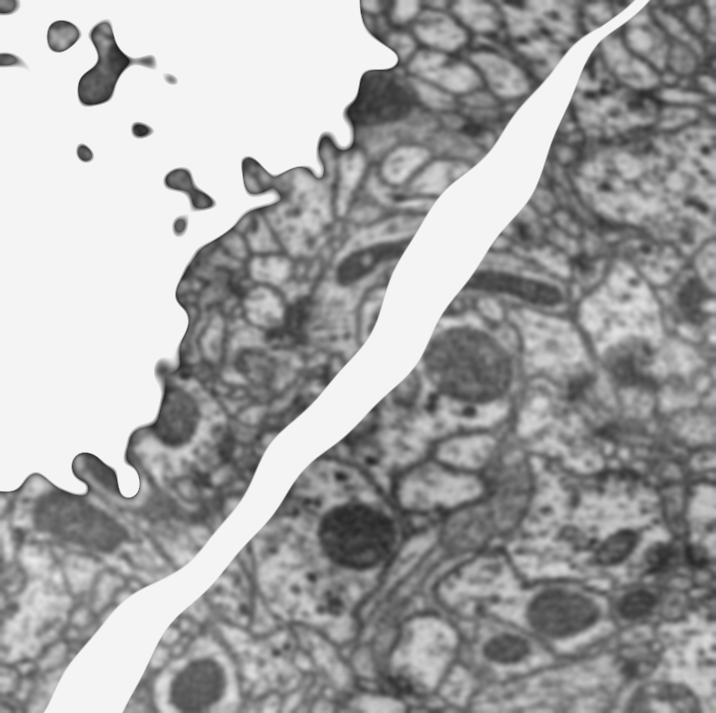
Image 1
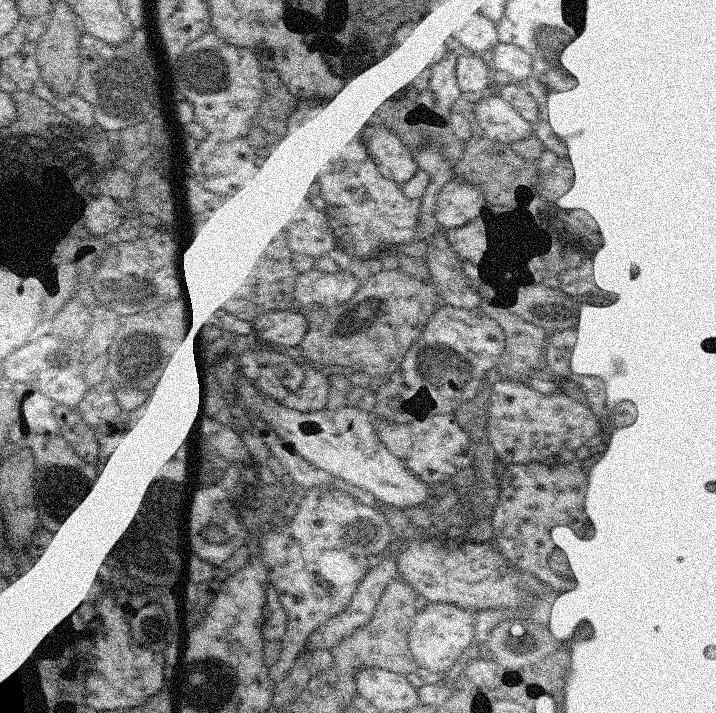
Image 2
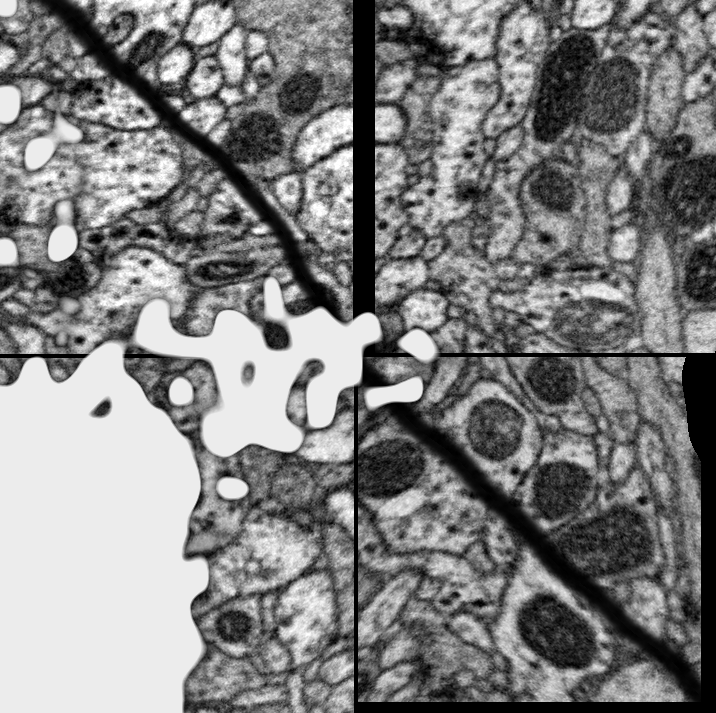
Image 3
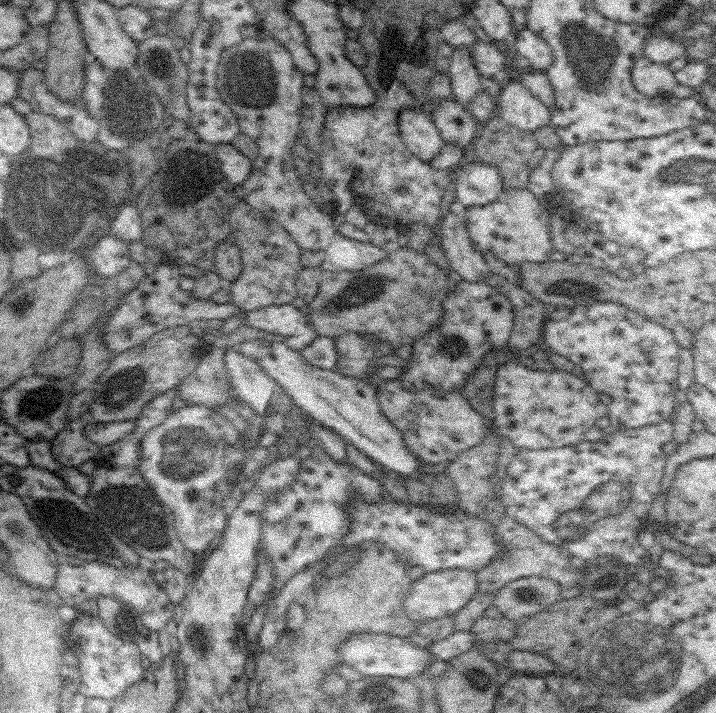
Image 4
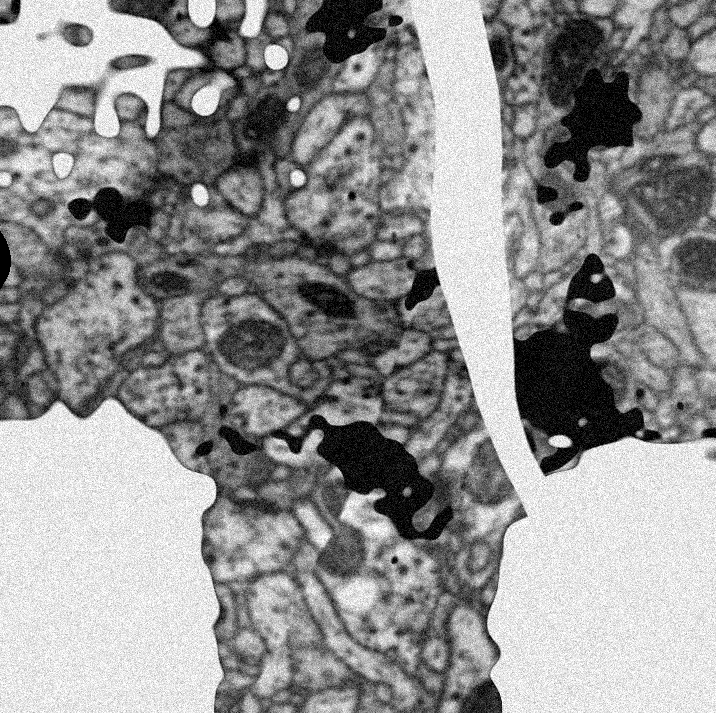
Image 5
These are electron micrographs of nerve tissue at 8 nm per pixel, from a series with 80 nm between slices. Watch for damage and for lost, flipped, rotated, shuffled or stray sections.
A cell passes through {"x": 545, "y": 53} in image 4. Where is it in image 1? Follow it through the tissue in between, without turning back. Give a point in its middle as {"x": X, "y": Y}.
{"x": 479, "y": 15}

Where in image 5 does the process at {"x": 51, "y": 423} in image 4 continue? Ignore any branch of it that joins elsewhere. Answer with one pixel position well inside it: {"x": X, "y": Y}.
{"x": 689, "y": 386}

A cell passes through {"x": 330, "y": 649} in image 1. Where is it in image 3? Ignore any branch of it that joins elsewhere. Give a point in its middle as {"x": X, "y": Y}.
{"x": 384, "y": 607}

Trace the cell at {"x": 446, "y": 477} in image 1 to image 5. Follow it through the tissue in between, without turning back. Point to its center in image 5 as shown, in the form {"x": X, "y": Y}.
{"x": 358, "y": 406}

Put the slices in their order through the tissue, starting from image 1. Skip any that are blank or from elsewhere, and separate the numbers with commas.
1, 3, 5, 2, 4

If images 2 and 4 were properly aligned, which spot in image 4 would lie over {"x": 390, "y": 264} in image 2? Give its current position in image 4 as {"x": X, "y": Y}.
{"x": 406, "y": 237}

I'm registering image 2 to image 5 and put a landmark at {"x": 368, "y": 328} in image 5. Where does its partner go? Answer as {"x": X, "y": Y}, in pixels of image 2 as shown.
{"x": 336, "y": 343}

